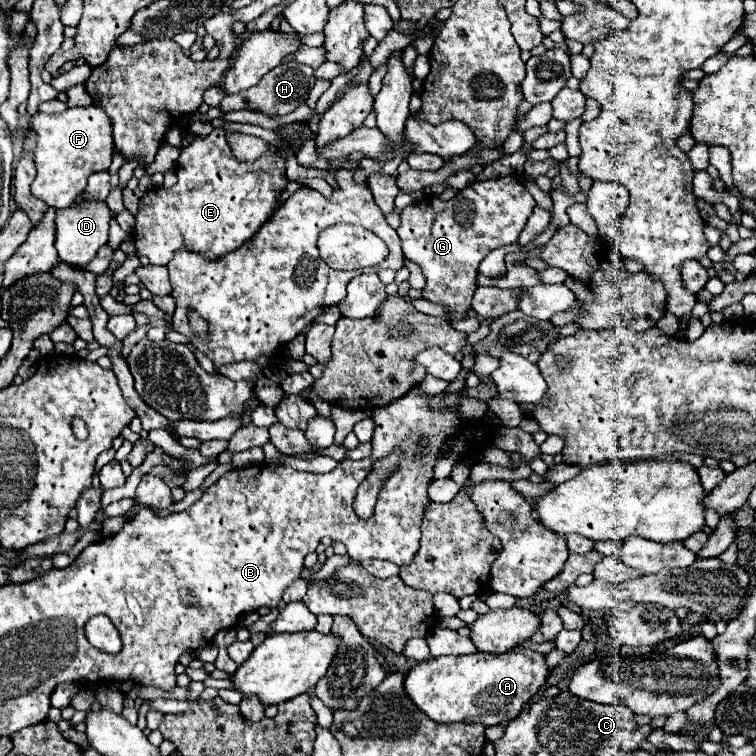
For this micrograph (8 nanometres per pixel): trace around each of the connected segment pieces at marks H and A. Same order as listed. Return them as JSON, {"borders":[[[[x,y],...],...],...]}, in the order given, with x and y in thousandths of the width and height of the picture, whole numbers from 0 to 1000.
{"borders":[[[[384,79],[384,82],[368,85],[362,93],[357,93],[339,114],[320,119],[315,124],[296,127],[291,135],[291,143],[296,148],[331,143],[331,146],[347,146],[357,153],[376,153],[376,151],[392,146],[397,138],[402,138],[407,132],[407,124],[413,116],[415,116],[415,90],[410,90],[410,87],[405,90],[405,85]]],[[[680,854],[669,865],[630,862],[619,868],[582,868],[566,876],[553,876],[537,892],[534,910],[553,939],[579,958],[622,955],[669,960],[720,907],[722,897],[725,884],[720,878],[720,868],[690,854]]]]}

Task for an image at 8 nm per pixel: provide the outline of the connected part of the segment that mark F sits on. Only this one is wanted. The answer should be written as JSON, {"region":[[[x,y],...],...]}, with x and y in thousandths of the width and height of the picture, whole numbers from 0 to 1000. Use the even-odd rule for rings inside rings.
{"region":[[[130,140],[90,143],[82,151],[50,151],[40,159],[40,169],[45,169],[45,175],[50,177],[50,190],[45,198],[50,230],[42,241],[42,257],[48,262],[56,262],[63,272],[95,272],[101,259],[114,246],[116,233],[143,225],[148,214],[148,159]]]}

